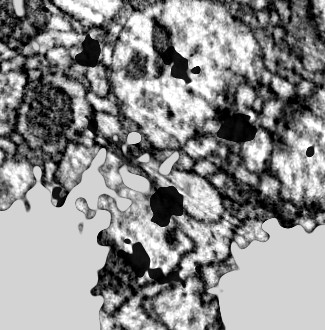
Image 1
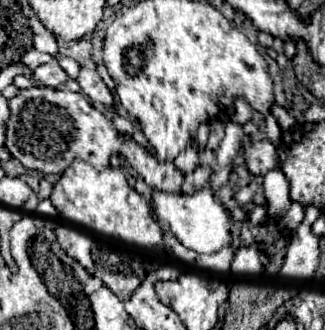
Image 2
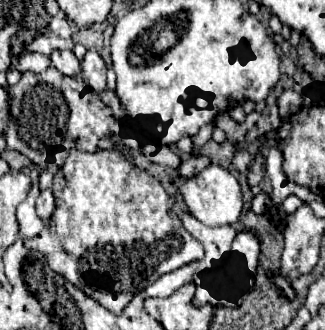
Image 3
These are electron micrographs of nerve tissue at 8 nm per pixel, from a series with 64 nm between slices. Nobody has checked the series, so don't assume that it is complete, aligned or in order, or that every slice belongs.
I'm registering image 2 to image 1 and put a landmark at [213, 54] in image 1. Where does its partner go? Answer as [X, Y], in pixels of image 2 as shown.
[203, 57]

